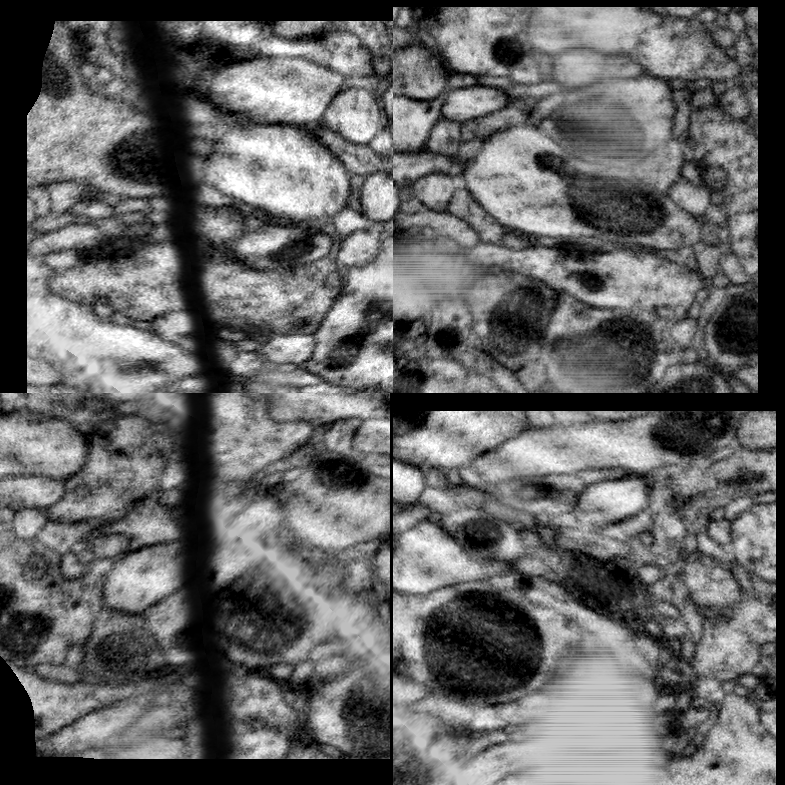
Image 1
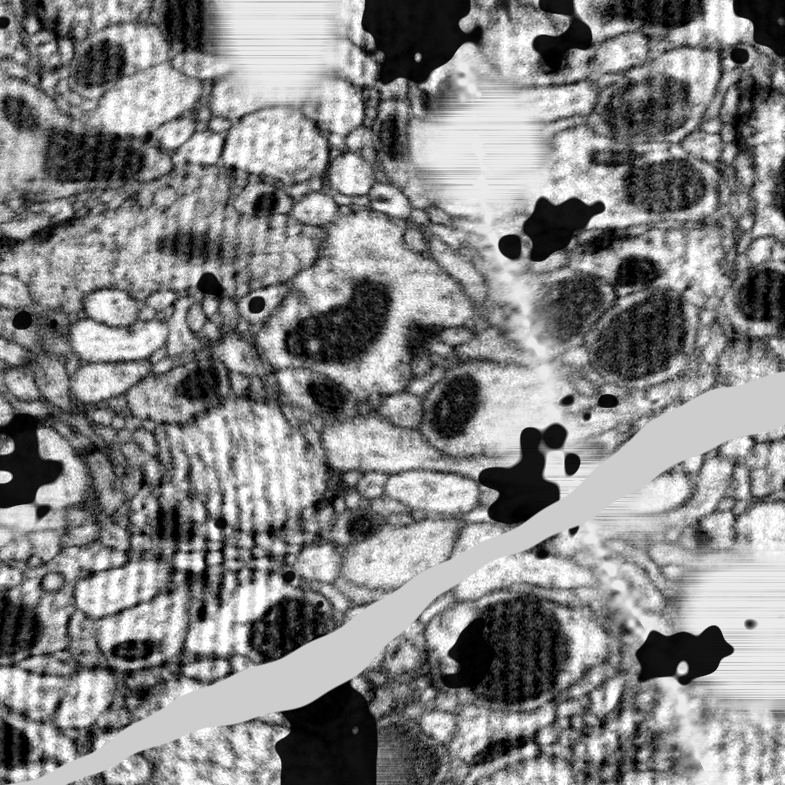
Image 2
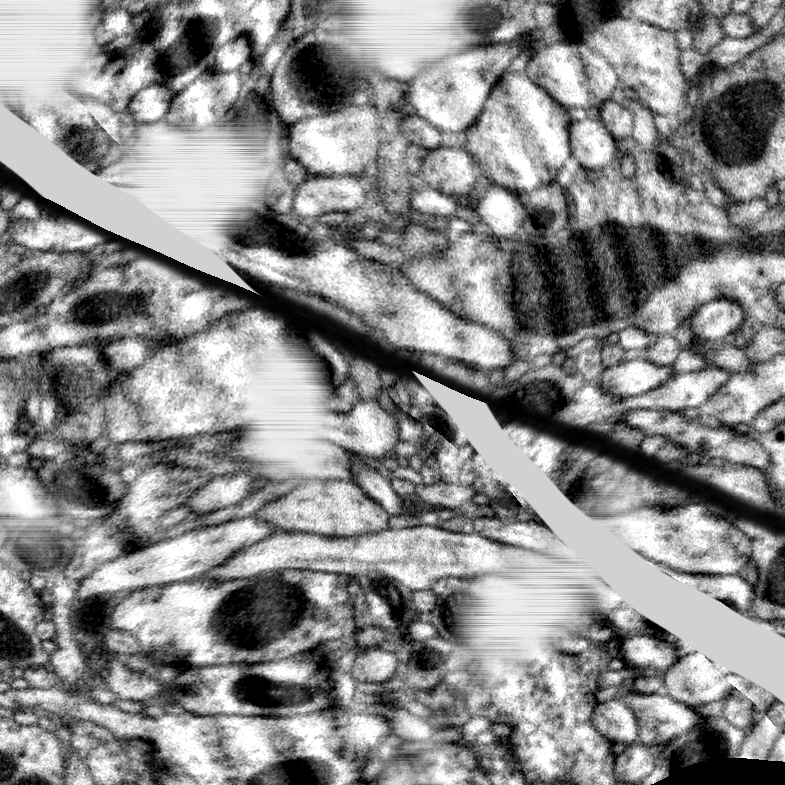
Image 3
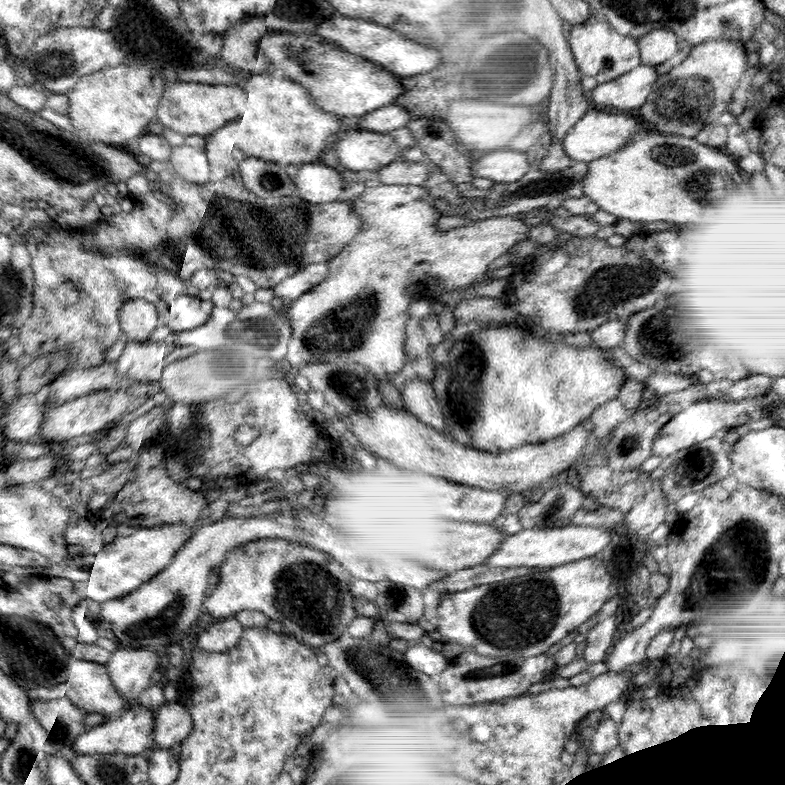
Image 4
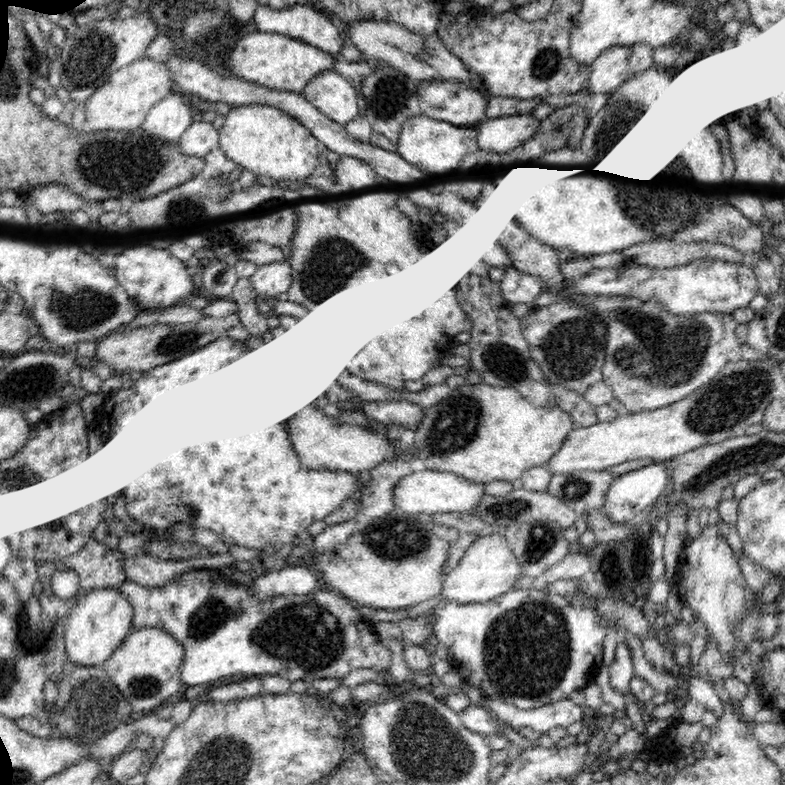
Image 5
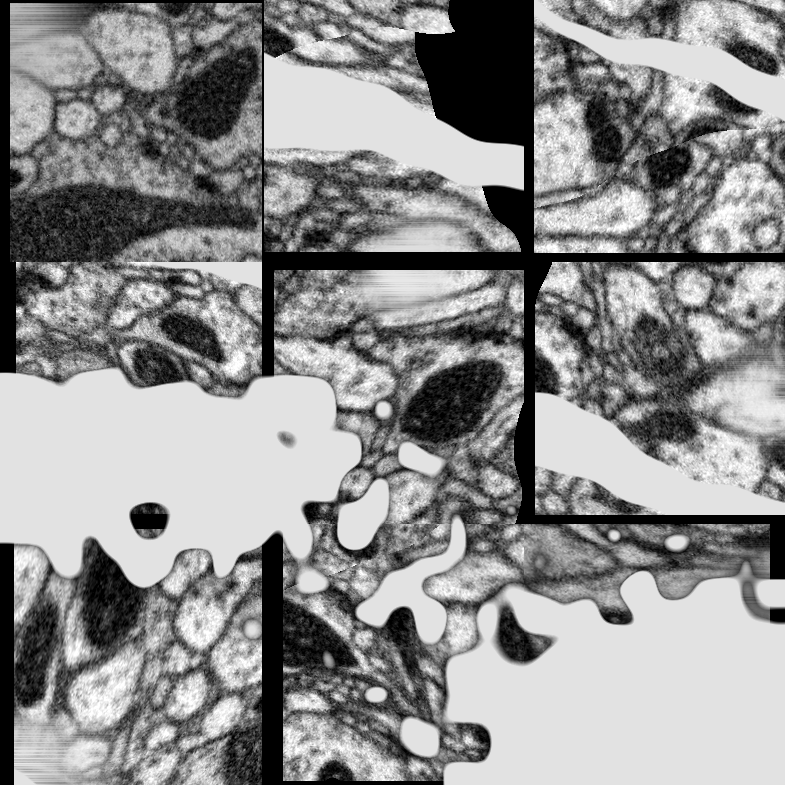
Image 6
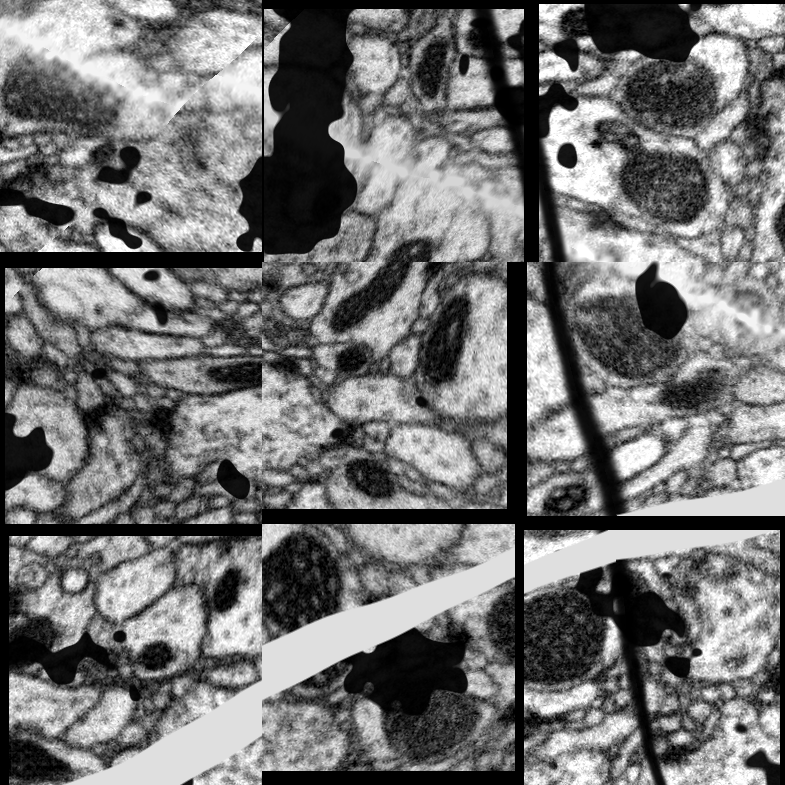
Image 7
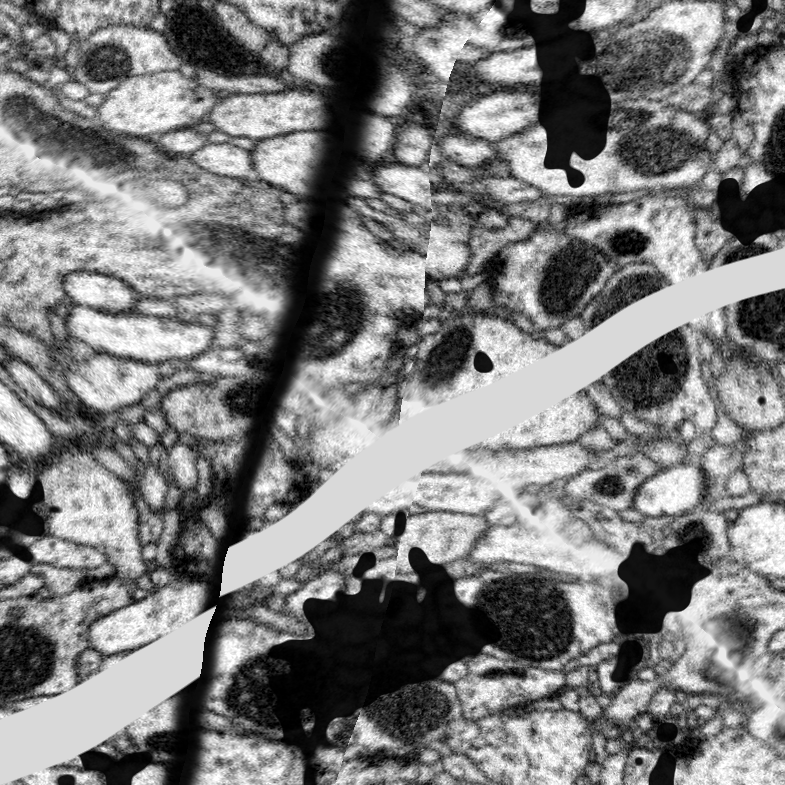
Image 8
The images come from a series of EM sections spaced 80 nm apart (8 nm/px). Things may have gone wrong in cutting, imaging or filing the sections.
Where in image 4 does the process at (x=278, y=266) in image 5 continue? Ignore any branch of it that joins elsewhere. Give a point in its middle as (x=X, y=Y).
(x=294, y=287)

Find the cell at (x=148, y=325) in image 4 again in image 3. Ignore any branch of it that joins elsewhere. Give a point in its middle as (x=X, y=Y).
(x=716, y=320)

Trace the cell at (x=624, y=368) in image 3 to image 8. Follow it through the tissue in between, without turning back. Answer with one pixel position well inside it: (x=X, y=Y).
(x=144, y=338)

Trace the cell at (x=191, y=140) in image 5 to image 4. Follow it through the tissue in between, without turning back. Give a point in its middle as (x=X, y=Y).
(x=191, y=165)

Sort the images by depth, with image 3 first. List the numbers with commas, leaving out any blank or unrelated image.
3, 6, 4, 8, 2, 7, 1, 5

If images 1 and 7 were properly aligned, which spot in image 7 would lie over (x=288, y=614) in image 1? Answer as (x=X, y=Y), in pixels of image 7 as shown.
(x=318, y=596)

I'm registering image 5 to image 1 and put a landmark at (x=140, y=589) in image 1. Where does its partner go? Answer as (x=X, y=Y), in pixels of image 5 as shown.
(x=97, y=638)

